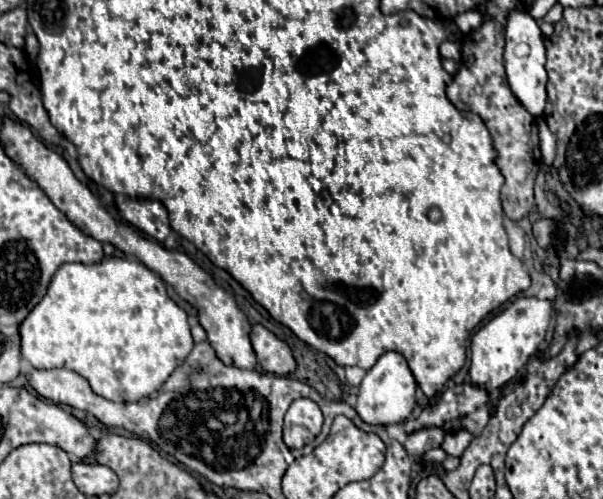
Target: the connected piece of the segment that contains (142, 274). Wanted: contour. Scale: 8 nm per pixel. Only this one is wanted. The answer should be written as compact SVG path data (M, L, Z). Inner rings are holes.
M111 257L95 265L65 263L53 275L45 297L19 325L21 357L37 369L65 367L83 375L91 389L111 401L139 401L157 391L193 349L187 313L167 295L165 283L137 259Z

